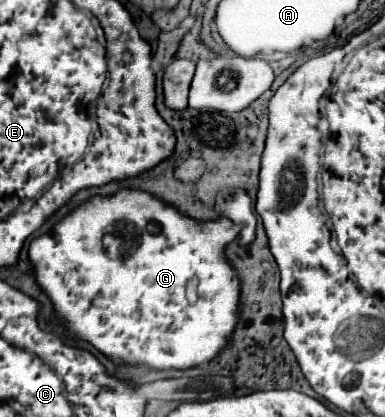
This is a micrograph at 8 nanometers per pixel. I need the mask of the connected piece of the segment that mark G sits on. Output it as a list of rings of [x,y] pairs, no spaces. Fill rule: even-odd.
[[[123,189],[117,191],[111,197],[93,197],[89,203],[77,207],[73,213],[69,213],[63,221],[59,221],[53,231],[47,235],[41,235],[31,241],[29,245],[29,259],[35,269],[37,283],[47,291],[47,295],[53,301],[55,307],[55,317],[67,325],[69,333],[75,333],[79,339],[89,341],[93,347],[97,347],[103,355],[113,359],[115,363],[145,363],[151,369],[187,369],[193,365],[201,365],[205,361],[211,361],[223,347],[225,347],[225,333],[229,329],[235,329],[237,325],[237,303],[239,303],[239,279],[235,269],[229,265],[225,259],[225,245],[231,243],[239,233],[239,227],[233,225],[229,219],[219,219],[219,221],[207,221],[207,223],[195,223],[193,219],[185,219],[175,207],[163,203],[161,199],[153,197],[147,191],[133,191],[133,189]]]

